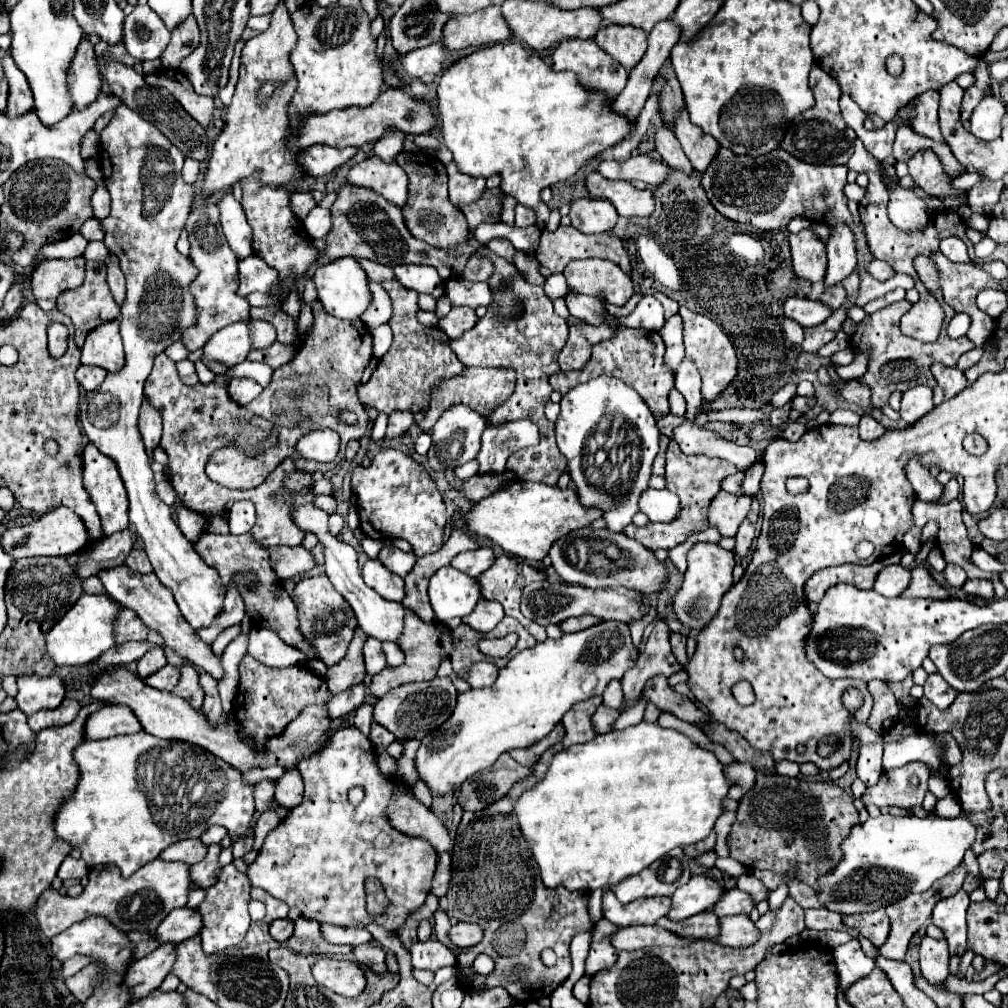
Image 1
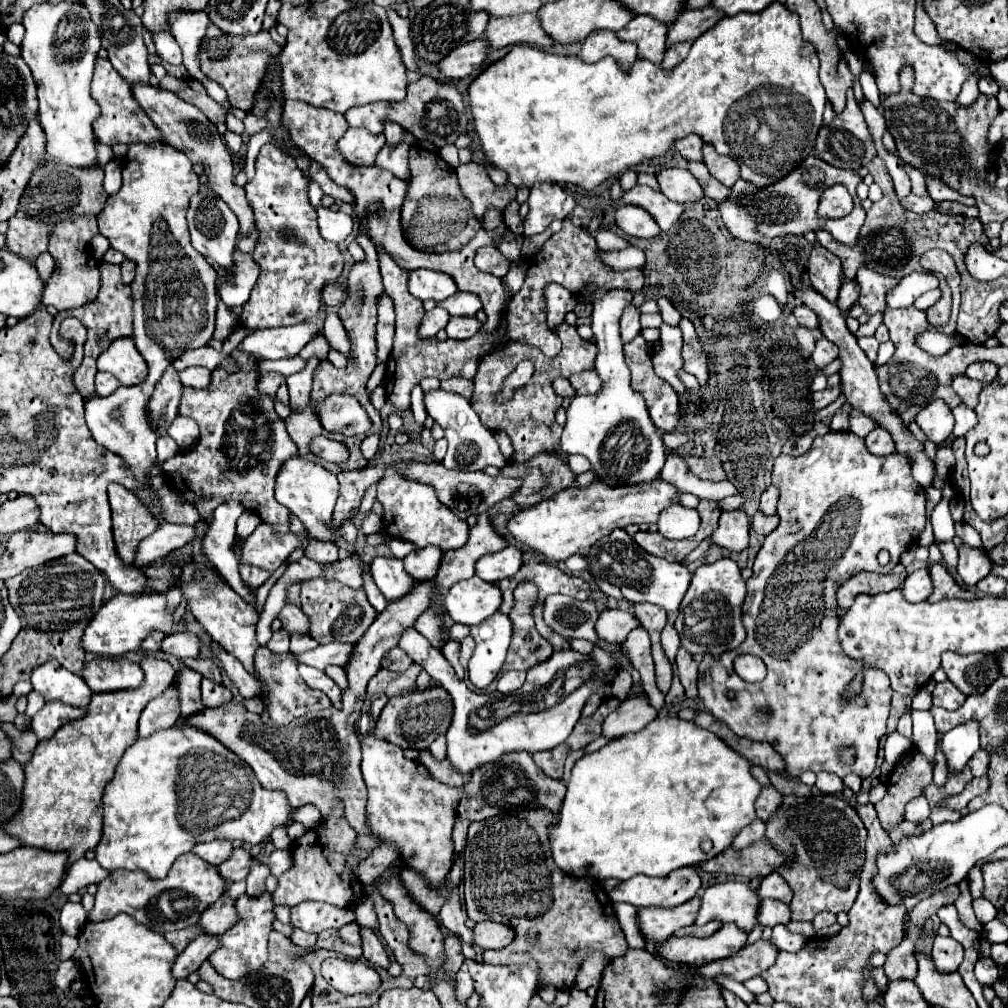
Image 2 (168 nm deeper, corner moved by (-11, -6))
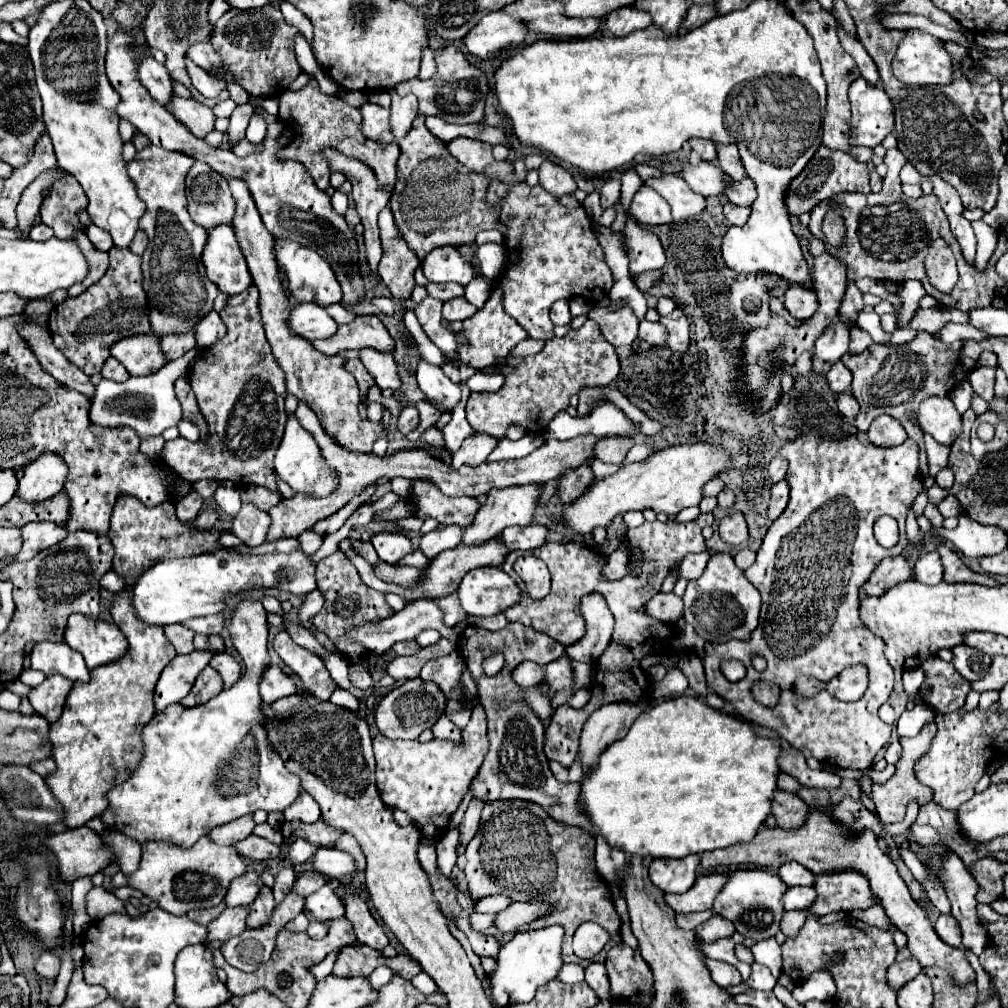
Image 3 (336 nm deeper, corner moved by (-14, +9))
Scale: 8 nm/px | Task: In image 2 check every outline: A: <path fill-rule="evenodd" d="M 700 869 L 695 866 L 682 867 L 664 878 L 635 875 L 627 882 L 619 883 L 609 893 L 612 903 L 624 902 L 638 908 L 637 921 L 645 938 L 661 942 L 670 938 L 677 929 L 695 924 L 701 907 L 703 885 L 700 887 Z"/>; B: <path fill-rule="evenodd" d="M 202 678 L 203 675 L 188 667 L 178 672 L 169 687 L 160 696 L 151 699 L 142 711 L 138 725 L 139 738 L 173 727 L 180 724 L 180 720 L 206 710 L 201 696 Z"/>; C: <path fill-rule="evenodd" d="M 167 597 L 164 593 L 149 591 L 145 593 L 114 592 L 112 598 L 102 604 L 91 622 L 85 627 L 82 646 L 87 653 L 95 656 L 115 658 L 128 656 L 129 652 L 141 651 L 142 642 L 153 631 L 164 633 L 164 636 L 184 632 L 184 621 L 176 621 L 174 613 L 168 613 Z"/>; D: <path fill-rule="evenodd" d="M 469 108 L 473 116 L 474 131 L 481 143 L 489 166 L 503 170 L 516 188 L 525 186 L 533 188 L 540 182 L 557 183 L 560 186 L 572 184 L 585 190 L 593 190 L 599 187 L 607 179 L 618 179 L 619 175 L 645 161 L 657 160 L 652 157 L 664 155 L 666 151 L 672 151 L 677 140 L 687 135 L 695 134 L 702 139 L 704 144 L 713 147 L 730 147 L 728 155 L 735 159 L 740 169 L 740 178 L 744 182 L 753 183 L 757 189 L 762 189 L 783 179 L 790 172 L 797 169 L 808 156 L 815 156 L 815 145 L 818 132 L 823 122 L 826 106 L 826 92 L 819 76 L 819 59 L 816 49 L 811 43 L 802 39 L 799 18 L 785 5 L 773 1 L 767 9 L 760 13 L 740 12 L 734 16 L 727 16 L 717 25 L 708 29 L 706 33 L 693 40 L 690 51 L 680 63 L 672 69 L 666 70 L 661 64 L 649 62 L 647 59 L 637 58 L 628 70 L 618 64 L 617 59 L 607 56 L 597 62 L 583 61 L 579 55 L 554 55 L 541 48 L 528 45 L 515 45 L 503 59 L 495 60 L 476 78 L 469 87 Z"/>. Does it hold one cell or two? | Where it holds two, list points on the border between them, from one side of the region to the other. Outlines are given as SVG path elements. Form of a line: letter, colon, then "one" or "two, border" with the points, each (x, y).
A: two, border (699, 895), (677, 906), (663, 907), (653, 905), (638, 908)
B: two, border (176, 675), (179, 709), (182, 718)
C: one
D: one

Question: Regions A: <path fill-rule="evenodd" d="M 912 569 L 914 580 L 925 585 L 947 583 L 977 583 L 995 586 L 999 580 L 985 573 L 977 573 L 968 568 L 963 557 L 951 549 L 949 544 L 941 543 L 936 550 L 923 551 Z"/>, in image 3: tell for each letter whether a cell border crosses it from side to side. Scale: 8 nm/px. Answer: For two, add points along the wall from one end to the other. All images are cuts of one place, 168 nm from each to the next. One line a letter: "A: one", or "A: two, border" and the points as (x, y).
A: two, border (936, 549), (942, 566), (943, 580)

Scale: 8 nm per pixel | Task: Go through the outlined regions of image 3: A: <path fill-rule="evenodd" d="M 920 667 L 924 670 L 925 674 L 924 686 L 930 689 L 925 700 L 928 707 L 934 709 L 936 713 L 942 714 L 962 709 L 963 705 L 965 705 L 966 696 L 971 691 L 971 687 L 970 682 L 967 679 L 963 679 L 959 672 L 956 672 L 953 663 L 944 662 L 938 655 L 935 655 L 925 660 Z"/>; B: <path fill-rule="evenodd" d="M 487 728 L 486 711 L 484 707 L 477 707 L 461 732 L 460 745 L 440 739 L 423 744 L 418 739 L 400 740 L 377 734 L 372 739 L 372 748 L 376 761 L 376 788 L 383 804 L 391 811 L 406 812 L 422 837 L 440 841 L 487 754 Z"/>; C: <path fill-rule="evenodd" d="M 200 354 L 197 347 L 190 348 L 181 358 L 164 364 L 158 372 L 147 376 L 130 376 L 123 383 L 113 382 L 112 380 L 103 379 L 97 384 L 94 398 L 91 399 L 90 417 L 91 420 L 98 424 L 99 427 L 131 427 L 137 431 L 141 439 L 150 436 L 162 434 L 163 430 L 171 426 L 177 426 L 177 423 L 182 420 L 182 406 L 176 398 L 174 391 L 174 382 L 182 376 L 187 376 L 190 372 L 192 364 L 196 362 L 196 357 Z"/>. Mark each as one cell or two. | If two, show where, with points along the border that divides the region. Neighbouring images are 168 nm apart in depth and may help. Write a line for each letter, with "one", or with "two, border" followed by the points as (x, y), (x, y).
A: one
B: one
C: one

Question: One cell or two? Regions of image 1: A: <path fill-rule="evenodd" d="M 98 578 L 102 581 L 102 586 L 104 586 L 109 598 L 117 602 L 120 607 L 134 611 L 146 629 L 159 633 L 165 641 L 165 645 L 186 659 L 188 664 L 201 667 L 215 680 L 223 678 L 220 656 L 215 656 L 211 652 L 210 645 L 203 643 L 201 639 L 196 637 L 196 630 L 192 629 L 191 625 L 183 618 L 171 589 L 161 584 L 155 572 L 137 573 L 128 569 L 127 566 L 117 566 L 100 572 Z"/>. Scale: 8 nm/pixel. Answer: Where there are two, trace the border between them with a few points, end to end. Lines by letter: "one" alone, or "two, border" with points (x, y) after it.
A: one

